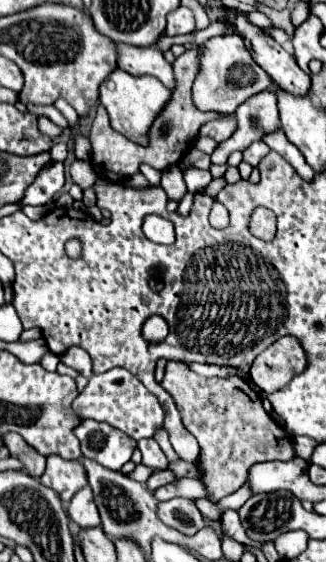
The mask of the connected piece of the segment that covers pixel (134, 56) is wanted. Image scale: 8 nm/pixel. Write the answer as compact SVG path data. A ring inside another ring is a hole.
M115 43L117 65L131 75L153 75L167 89L173 89L173 69L163 59L163 53L157 47L129 47L125 43Z

